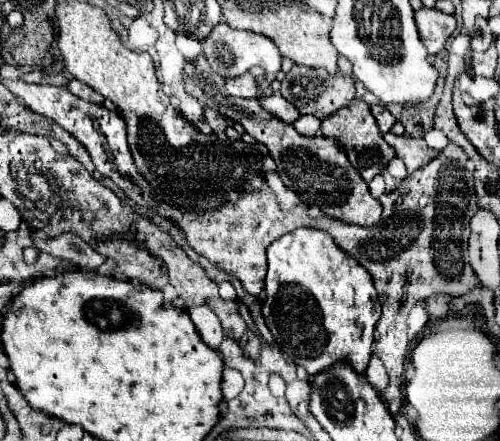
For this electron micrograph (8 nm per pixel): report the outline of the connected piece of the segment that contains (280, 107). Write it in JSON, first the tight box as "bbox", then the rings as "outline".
{"bbox":[261,93,301,123],"outline":[[[273,93],[271,97],[261,97],[263,107],[267,107],[267,111],[271,111],[277,119],[285,121],[285,123],[293,123],[297,117],[301,117],[299,109],[291,103],[287,103],[281,93]]]}

